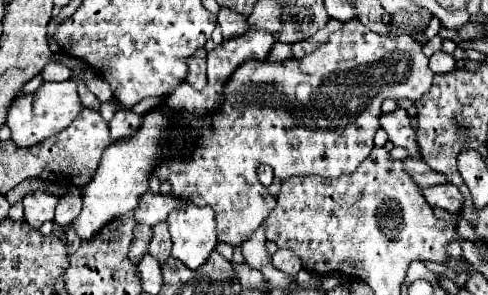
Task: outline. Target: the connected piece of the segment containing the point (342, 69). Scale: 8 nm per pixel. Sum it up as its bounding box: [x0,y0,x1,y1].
[153,19,433,247]

